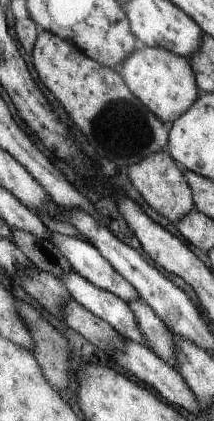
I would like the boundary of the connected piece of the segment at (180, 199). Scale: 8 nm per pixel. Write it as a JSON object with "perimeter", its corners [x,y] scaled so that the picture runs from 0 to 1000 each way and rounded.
{"perimeter":[[[776,354],[696,366],[650,387],[603,394],[598,418],[682,482],[813,532],[911,492],[911,468],[860,409]]]}

